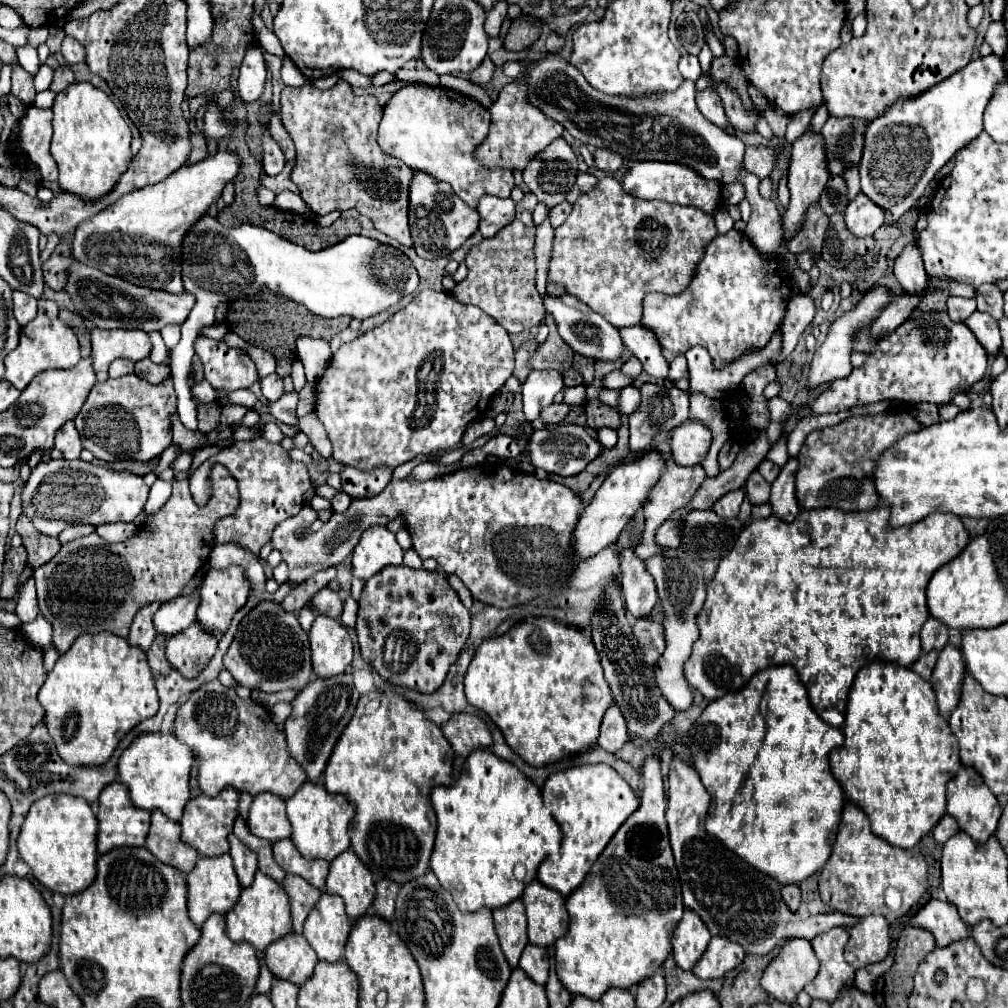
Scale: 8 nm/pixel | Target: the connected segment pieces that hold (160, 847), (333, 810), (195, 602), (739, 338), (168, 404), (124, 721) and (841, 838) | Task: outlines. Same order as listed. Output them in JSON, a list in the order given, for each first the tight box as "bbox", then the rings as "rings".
[{"bbox":[147,810,199,874],"rings":[[[151,810],[151,828],[147,834],[147,850],[151,850],[163,864],[171,864],[175,870],[187,874],[195,866],[199,854],[181,842],[181,828],[175,820],[163,816],[159,810]]]},{"bbox":[285,782,355,862],"rings":[[[307,782],[291,800],[285,800],[287,806],[287,818],[293,826],[291,842],[297,846],[303,858],[323,858],[331,862],[335,856],[345,852],[349,848],[349,822],[355,814],[353,804],[343,794],[331,794],[321,784]]]},{"bbox":[153,586,201,636],"rings":[[[197,586],[191,594],[181,594],[175,600],[161,604],[153,616],[157,632],[173,636],[195,622],[195,608],[199,608],[199,588],[201,586]]]},{"bbox":[641,230,791,368],"rings":[[[731,230],[727,234],[719,234],[715,240],[711,240],[711,244],[707,244],[705,254],[683,292],[675,296],[659,292],[645,296],[641,324],[655,334],[661,348],[673,354],[685,354],[693,346],[703,346],[709,350],[713,366],[723,368],[735,358],[743,356],[747,350],[761,348],[769,342],[773,332],[779,330],[779,326],[783,324],[791,292],[791,274],[787,272],[783,260],[775,256],[763,258],[743,232]]]},{"bbox":[75,374,177,460],"rings":[[[127,374],[117,380],[105,380],[93,386],[83,410],[75,416],[75,426],[81,434],[81,444],[97,460],[153,460],[171,444],[171,416],[177,414],[173,376],[159,384],[151,384],[137,374]]]},{"bbox":[39,632,159,766],"rings":[[[109,632],[79,636],[49,672],[39,690],[39,702],[59,756],[73,766],[107,762],[117,742],[159,708],[145,652]]]},{"bbox":[817,802,927,922],"rings":[[[847,802],[841,812],[839,832],[833,844],[833,852],[823,866],[817,884],[821,900],[831,908],[851,916],[865,916],[867,912],[879,912],[889,922],[906,916],[925,892],[927,862],[917,848],[899,848],[887,840],[875,836],[869,830],[865,812]]]}]

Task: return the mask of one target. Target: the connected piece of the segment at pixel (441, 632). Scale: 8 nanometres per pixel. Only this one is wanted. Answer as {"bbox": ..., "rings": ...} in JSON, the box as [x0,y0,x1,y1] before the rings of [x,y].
{"bbox":[357,566,469,692],"rings":[[[389,566],[365,582],[359,598],[357,638],[361,656],[377,674],[397,686],[435,692],[469,636],[469,610],[449,586],[445,572]]]}

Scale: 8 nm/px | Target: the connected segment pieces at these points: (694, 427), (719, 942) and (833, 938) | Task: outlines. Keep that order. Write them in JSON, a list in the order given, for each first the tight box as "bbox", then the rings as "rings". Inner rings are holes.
[{"bbox":[671,422,711,466],"rings":[[[683,422],[671,434],[671,454],[679,466],[695,466],[707,458],[711,430],[701,422]]]},{"bbox":[693,938,745,978],"rings":[[[711,938],[701,960],[695,964],[693,974],[699,978],[721,978],[725,972],[733,970],[745,958],[743,948],[731,940]]]},{"bbox":[805,928,855,1002],"rings":[[[831,928],[811,940],[811,946],[821,962],[819,974],[805,986],[805,992],[811,998],[821,998],[833,1002],[839,990],[845,984],[855,980],[855,968],[845,962],[845,946],[849,940],[849,932],[845,928]]]}]

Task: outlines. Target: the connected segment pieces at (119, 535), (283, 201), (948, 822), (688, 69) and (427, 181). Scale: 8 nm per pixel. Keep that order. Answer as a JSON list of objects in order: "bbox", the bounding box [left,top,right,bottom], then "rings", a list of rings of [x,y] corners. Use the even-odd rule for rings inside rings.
[{"bbox":[97,522,137,542],"rings":[[[123,522],[105,524],[105,526],[99,526],[97,532],[107,542],[121,542],[121,540],[127,540],[129,536],[133,536],[137,532],[137,524],[133,524],[133,522],[129,522],[129,524],[123,524]]]},{"bbox":[275,192,311,216],"rings":[[[293,192],[277,194],[275,206],[281,208],[281,210],[291,210],[291,212],[297,212],[297,214],[303,214],[303,216],[311,216],[311,210],[303,202],[303,198],[299,194],[293,194]]]},{"bbox":[933,814,959,842],"rings":[[[945,814],[941,820],[939,820],[939,824],[933,828],[933,838],[937,840],[937,842],[947,842],[953,834],[957,834],[959,832],[959,824],[955,822],[955,818],[953,816],[949,816],[949,814]]]},{"bbox":[679,54,701,80],"rings":[[[687,54],[679,60],[679,70],[685,80],[697,80],[701,76],[699,60],[697,60],[697,56],[691,56],[691,54]]]},{"bbox":[409,172,479,260],"rings":[[[415,172],[411,180],[409,192],[409,228],[413,238],[413,248],[421,258],[433,260],[441,256],[449,256],[457,250],[479,226],[479,214],[471,206],[467,206],[447,182],[439,182],[429,174]]]}]

